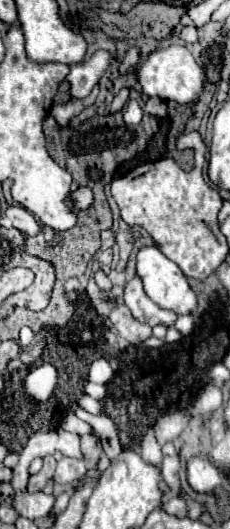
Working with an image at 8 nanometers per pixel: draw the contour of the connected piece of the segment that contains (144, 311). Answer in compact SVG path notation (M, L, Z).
M138 277L128 281L124 287L124 301L126 301L126 307L132 311L134 319L138 319L140 323L146 323L150 327L154 327L158 323L172 325L178 319L178 315L174 311L168 311L168 309L162 309L152 304L148 295L144 293L142 281Z

